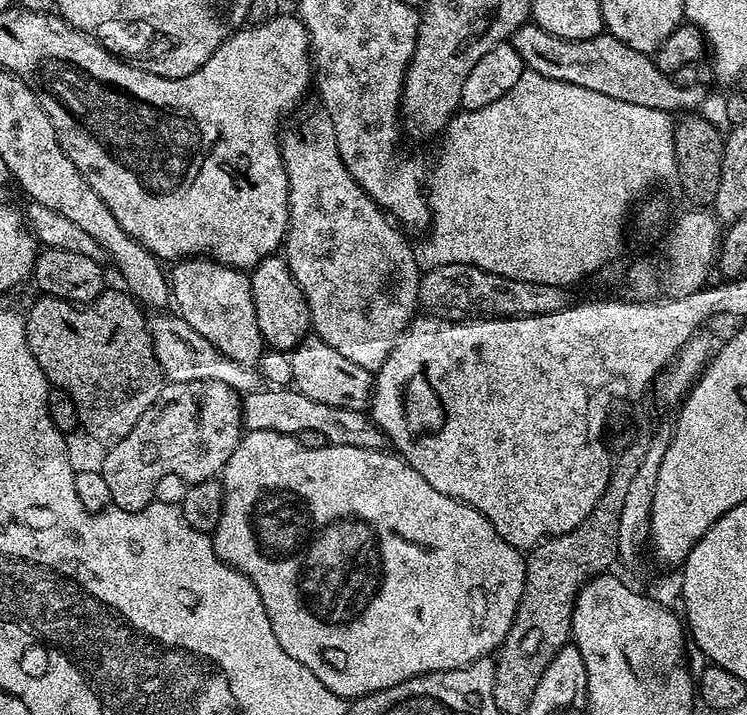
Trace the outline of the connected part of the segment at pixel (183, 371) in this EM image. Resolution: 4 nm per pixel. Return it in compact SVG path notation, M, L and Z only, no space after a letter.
M156 314L153 315L156 317L151 317L150 331L152 333L154 354L158 358L161 370L164 371L164 375L169 381L198 382L199 380L209 380L210 382L226 382L226 386L230 386L241 394L257 391L257 389L261 387L262 377L253 365L234 362L234 358L226 358L226 354L222 354L214 345L210 342L206 342L206 338L202 338L202 334L198 334L198 330L194 330L194 326L190 326L190 322L183 320L180 315L160 315L164 314Z

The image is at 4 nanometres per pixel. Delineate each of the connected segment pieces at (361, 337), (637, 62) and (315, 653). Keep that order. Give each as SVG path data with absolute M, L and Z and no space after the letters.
M323 110L312 112L297 128L292 128L289 132L287 129L280 141L280 153L284 156L284 165L288 174L288 235L284 237L282 252L290 266L292 276L298 282L302 294L308 299L308 309L312 319L311 331L315 335L321 336L330 346L334 346L334 350L338 350L338 354L343 354L345 358L350 358L350 362L354 362L365 368L367 372L375 374L382 366L382 362L386 362L386 358L391 354L392 347L396 345L400 333L412 323L418 312L422 269L416 262L413 245L408 245L407 238L403 236L405 233L364 193L362 186L358 186L358 182L350 174L350 170L346 170L346 166L338 154L334 126L330 122L327 112Z
M529 22L512 35L512 48L518 50L525 69L554 78L558 82L570 82L574 86L586 86L607 97L630 102L637 106L653 107L671 114L692 114L700 107L706 92L700 84L678 86L669 73L660 69L649 53L634 50L618 38L601 34L585 40L558 38Z
M263 432L241 435L236 450L230 454L222 473L224 513L216 531L211 533L212 545L220 560L250 578L258 590L258 598L262 598L274 638L278 638L278 646L282 646L290 658L302 662L302 666L306 666L322 686L345 698L368 696L371 692L398 686L398 682L406 682L427 672L464 668L495 653L503 644L522 598L526 560L521 549L510 546L510 542L496 533L494 526L478 510L471 508L468 512L460 512L463 505L460 500L446 504L447 495L438 494L438 490L434 490L418 470L411 468L407 460L396 454L387 456L384 450L375 452L358 446L329 443L321 449L306 449L294 436Z

